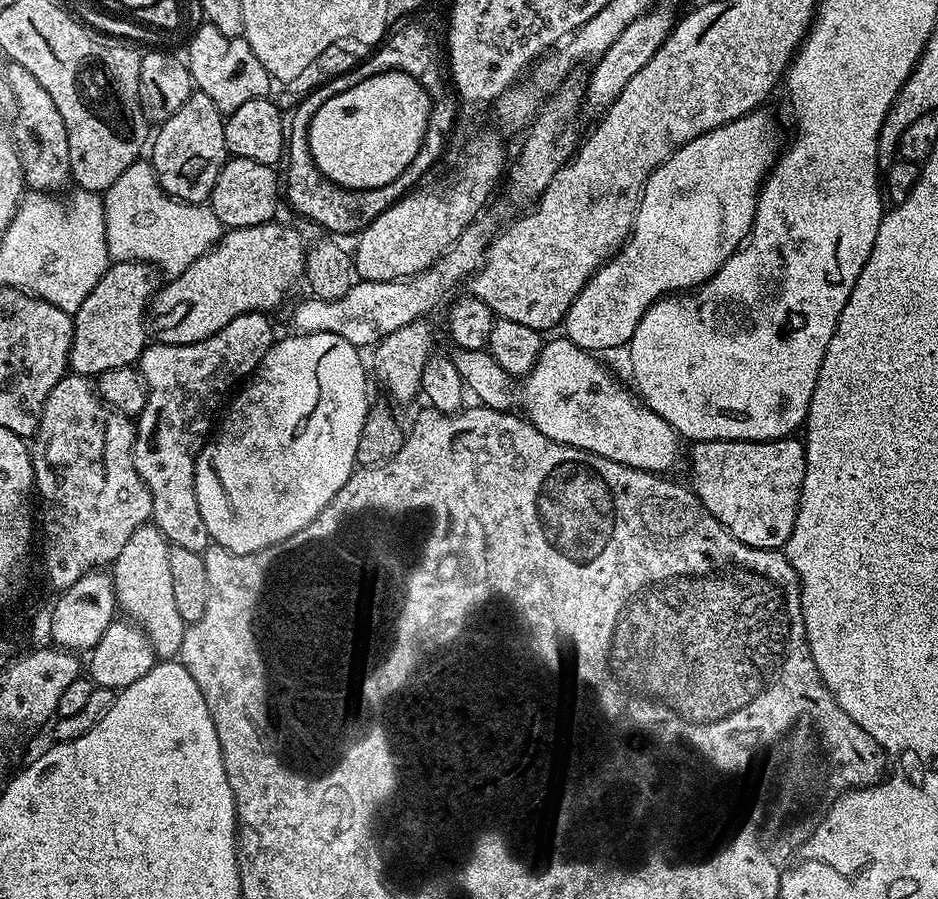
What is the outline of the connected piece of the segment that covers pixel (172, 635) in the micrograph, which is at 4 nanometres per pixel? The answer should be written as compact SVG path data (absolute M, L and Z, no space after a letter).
M155 523L143 524L122 546L122 554L110 565L112 585L116 591L119 611L131 623L148 636L153 649L160 658L179 657L180 647L184 645L186 625L178 606L174 603L174 585L170 578L169 541L156 527Z

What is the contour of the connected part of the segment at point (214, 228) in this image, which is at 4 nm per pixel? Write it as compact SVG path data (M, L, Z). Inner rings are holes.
M151 163L131 164L102 196L108 255L113 261L135 260L158 266L171 278L182 274L209 248L220 243L226 229L210 206L174 200L160 189Z

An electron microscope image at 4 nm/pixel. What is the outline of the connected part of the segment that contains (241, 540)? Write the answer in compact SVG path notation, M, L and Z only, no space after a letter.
M301 332L291 335L285 340L280 338L273 343L251 377L252 385L249 388L241 387L235 393L237 394L236 401L233 402L232 409L229 410L228 417L224 420L224 428L217 430L216 437L214 437L214 432L211 439L205 443L203 450L200 451L199 458L196 459L198 510L202 510L202 522L206 522L206 530L211 543L220 544L226 550L238 554L261 552L262 549L269 548L272 544L298 534L298 530L305 528L332 501L334 494L338 494L338 490L346 486L346 482L357 467L358 438L362 438L362 426L366 422L366 414L370 407L368 376L364 373L363 362L360 361L361 349L355 344L346 342L346 338L338 338L338 334L329 332Z

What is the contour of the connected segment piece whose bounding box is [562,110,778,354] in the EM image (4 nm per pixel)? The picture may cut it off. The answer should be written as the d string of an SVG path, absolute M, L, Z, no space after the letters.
M757 110L686 142L672 153L670 159L663 160L644 184L634 227L626 243L593 273L564 315L562 328L568 331L565 332L567 339L593 354L600 354L603 348L627 345L651 304L657 303L665 294L696 290L707 284L730 255L729 249L724 249L728 240L732 244L740 239L743 241L751 229L760 189L777 159L772 124L764 110Z

